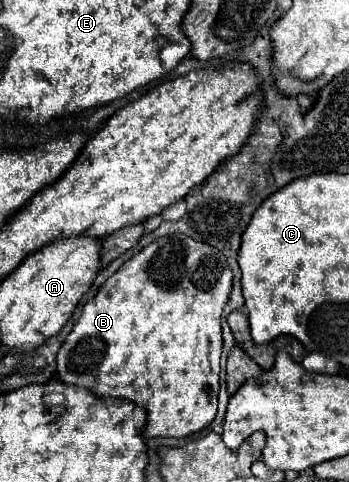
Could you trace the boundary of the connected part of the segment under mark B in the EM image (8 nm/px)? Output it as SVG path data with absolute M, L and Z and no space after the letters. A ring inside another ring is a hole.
M170 234L154 240L148 244L144 250L134 254L128 262L124 262L98 290L94 296L92 304L86 302L82 308L82 314L78 322L74 324L72 332L64 340L64 346L60 348L60 354L56 354L56 372L58 380L64 384L76 384L88 390L90 394L96 396L106 396L106 398L122 398L130 400L136 406L142 406L146 410L146 428L142 432L144 438L154 438L154 436L170 436L170 438L184 438L190 434L196 434L204 430L216 416L216 406L218 406L218 374L220 374L220 354L222 354L222 330L220 330L220 316L222 308L228 302L228 294L232 290L232 272L226 264L226 258L214 250L212 246L204 242L196 242L184 234Z

